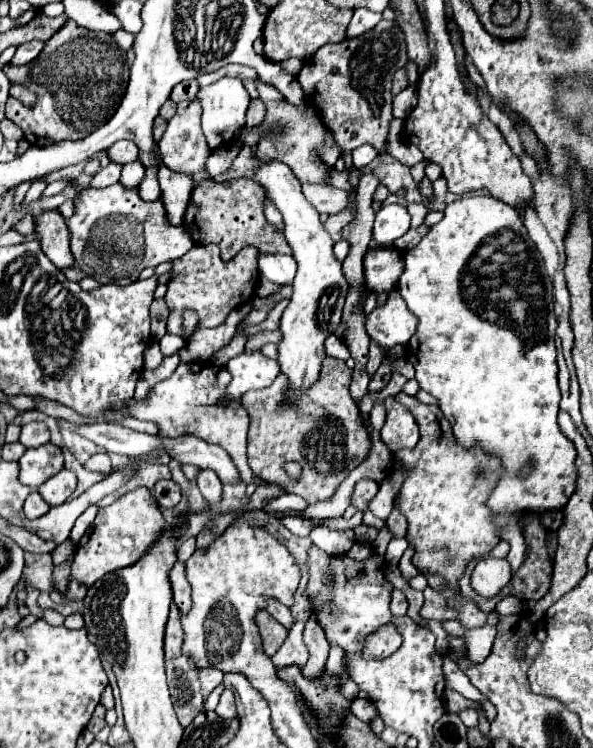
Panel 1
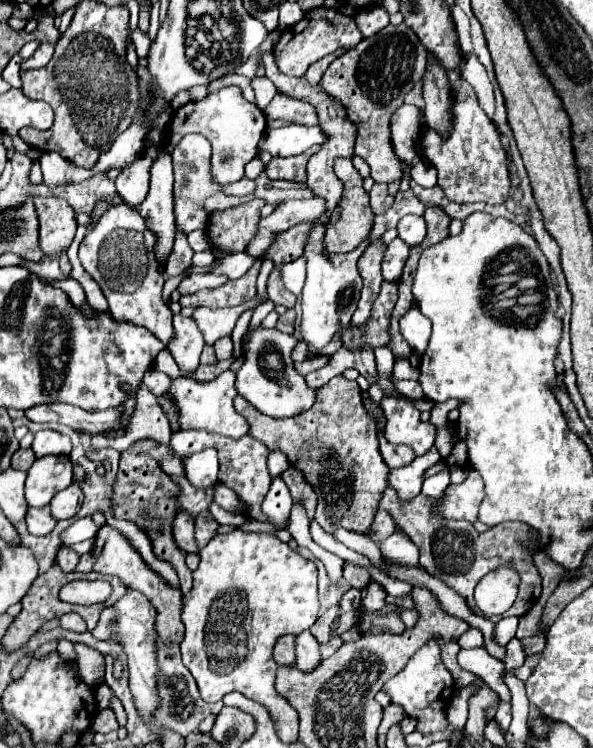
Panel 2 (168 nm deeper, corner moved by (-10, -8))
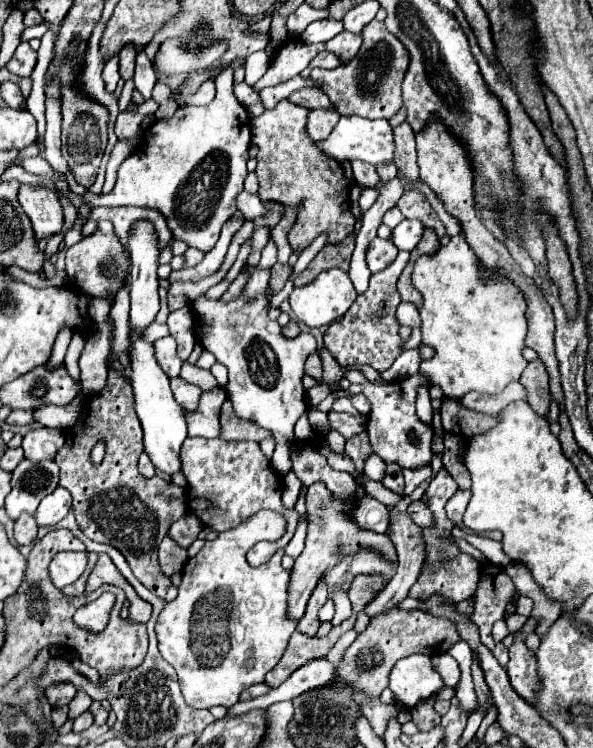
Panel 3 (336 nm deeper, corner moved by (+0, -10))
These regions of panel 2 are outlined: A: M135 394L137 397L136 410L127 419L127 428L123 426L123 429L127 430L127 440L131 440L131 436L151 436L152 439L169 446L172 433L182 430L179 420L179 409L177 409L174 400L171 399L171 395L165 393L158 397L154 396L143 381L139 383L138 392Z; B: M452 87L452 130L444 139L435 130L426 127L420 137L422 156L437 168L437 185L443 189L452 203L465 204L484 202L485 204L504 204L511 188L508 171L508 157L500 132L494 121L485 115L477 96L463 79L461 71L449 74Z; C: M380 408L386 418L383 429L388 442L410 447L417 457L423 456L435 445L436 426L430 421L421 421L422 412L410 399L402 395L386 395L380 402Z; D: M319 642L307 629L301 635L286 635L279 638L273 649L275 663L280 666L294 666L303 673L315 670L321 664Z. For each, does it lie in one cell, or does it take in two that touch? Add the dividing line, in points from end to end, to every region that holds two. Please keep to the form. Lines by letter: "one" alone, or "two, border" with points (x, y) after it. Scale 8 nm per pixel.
A: two, border (158, 397), (158, 406), (168, 421), (171, 433)
B: one
C: one
D: two, border (296, 637), (295, 651), (294, 664)

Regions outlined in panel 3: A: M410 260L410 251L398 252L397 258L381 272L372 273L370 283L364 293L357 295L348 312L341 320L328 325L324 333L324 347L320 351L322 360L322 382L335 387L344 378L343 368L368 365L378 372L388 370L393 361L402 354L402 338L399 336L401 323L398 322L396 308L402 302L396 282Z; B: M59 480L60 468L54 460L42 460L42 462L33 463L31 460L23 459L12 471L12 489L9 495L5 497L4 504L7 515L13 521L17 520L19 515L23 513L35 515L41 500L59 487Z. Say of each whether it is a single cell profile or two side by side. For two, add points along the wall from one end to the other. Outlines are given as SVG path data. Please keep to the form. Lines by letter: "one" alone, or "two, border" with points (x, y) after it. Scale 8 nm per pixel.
A: two, border (324, 346), (333, 357), (343, 367)
B: one

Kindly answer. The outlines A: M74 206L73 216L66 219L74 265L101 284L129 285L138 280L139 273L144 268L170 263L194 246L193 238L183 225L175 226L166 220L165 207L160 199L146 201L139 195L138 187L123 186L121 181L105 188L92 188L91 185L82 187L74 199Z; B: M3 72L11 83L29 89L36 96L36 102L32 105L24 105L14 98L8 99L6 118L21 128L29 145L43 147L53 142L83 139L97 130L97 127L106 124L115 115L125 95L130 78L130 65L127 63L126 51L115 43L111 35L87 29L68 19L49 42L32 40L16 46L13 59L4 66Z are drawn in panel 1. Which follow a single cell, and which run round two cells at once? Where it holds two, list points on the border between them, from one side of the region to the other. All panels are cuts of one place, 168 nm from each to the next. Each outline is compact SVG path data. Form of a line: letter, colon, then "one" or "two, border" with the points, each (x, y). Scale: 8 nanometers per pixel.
A: one
B: two, border (45, 43), (32, 60), (20, 65), (10, 64)

